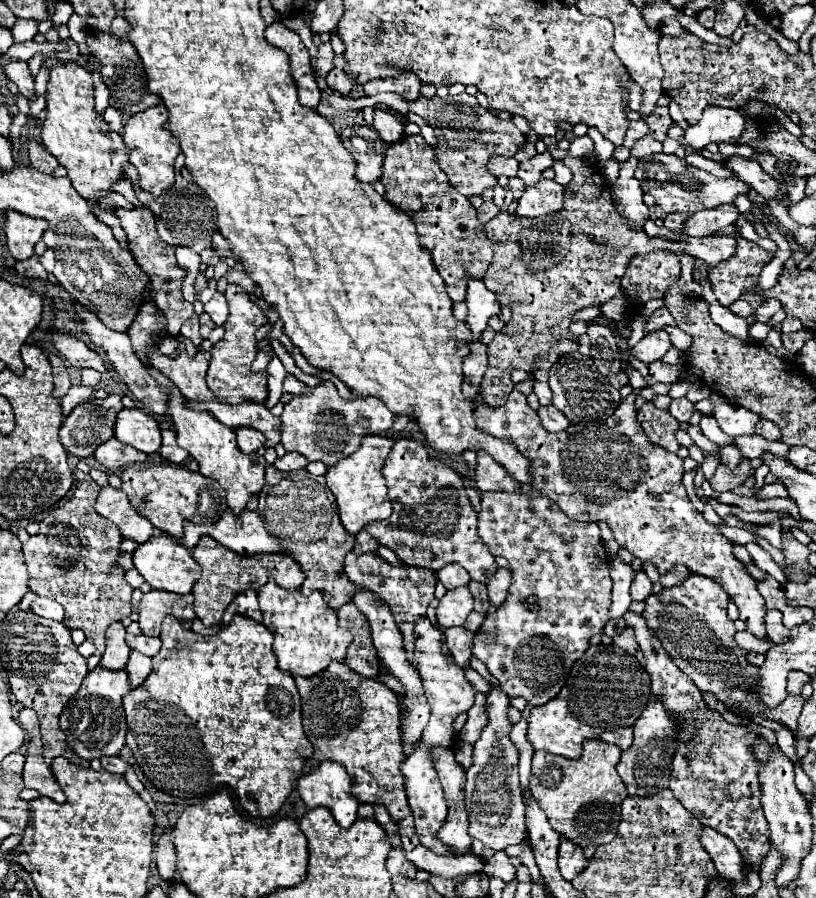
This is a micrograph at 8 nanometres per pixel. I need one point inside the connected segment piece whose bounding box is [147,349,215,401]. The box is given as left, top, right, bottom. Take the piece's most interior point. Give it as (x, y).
(188, 373)

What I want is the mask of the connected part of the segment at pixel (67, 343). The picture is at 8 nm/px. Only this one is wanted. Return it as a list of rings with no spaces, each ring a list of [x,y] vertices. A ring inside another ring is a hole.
[[[55,335],[53,337],[53,345],[77,369],[93,367],[99,373],[107,371],[105,363],[101,361],[101,357],[95,351],[91,351],[83,341],[79,341],[79,339],[71,337],[71,335]]]

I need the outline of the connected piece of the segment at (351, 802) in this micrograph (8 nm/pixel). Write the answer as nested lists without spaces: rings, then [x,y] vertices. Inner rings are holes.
[[[323,761],[315,771],[297,781],[297,791],[309,809],[327,807],[335,821],[347,829],[357,819],[357,799],[349,795],[351,777],[335,761]]]

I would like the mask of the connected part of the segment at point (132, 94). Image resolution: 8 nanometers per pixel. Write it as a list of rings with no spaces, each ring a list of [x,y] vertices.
[[[115,17],[111,23],[111,29],[107,33],[103,31],[93,31],[87,37],[87,45],[91,49],[91,55],[99,61],[101,65],[101,77],[105,81],[105,85],[109,87],[111,95],[109,95],[109,105],[115,107],[117,111],[125,113],[125,115],[135,115],[139,111],[145,111],[153,105],[159,103],[159,97],[149,93],[143,79],[145,79],[145,71],[143,71],[143,63],[137,55],[137,49],[131,45],[131,41],[127,39],[127,31],[129,31],[129,21],[125,17]]]

